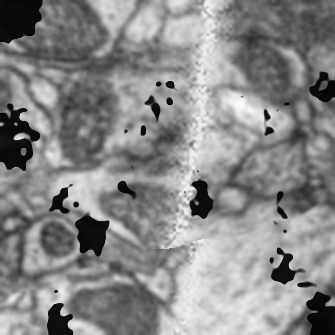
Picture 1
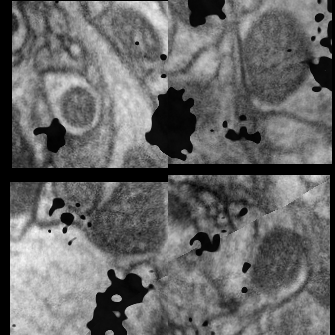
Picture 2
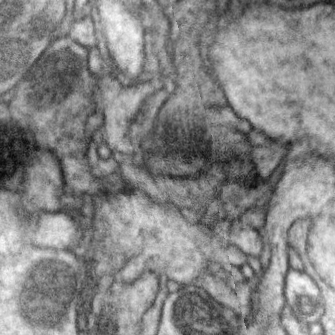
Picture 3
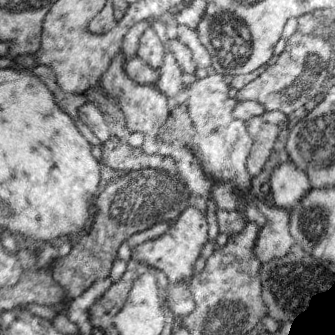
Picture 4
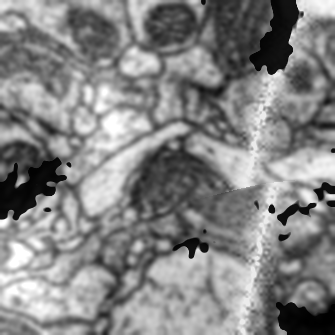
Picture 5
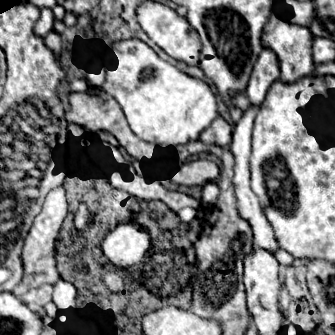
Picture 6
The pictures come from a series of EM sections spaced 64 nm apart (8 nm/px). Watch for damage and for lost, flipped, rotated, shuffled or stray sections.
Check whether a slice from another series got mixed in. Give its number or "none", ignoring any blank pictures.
6

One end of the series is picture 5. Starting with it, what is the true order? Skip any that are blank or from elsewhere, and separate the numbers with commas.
5, 4, 3, 2, 1

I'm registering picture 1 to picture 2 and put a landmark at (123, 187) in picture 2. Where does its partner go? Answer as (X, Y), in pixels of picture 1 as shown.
(124, 218)

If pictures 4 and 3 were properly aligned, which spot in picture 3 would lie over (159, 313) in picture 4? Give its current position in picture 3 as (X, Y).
(111, 46)

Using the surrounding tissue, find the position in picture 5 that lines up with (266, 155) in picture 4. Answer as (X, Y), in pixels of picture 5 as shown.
(123, 84)

